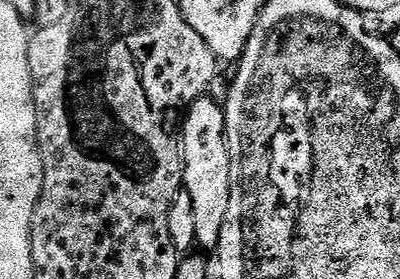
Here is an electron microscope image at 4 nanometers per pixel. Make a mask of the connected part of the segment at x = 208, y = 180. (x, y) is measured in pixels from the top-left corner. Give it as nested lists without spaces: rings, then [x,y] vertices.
[[[203,95],[199,101],[190,104],[180,125],[182,142],[182,179],[188,195],[192,195],[194,222],[196,222],[196,242],[210,251],[217,250],[220,231],[224,228],[224,219],[228,215],[230,198],[230,152],[226,142],[226,115],[221,104],[213,101],[213,96]]]

